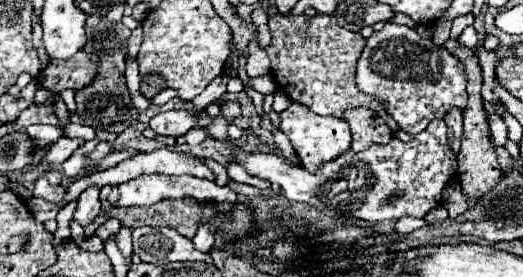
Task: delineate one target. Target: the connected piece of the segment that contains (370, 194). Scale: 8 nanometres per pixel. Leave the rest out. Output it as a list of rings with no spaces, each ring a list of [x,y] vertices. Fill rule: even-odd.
[[[443,120],[431,122],[427,130],[419,132],[411,142],[401,142],[393,136],[387,146],[371,146],[361,154],[349,150],[345,156],[323,166],[319,174],[289,166],[285,158],[265,152],[243,154],[235,150],[235,160],[249,174],[279,184],[291,202],[311,204],[333,218],[361,218],[367,222],[399,220],[403,216],[425,218],[429,210],[441,204],[443,188],[457,170],[457,160],[449,150],[447,126]]]

